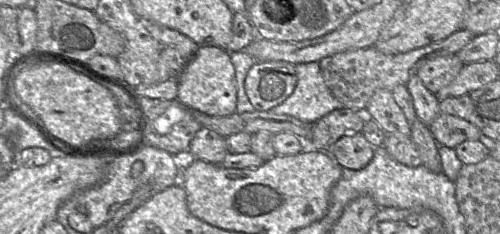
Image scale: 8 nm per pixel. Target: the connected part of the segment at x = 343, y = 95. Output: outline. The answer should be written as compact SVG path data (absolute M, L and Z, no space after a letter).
M461 29L440 42L434 42L406 53L389 55L371 46L337 53L323 58L318 63L326 86L343 105L343 108L364 113L375 92L382 89L392 91L397 85L406 85L426 61L456 54L475 36L471 31Z

